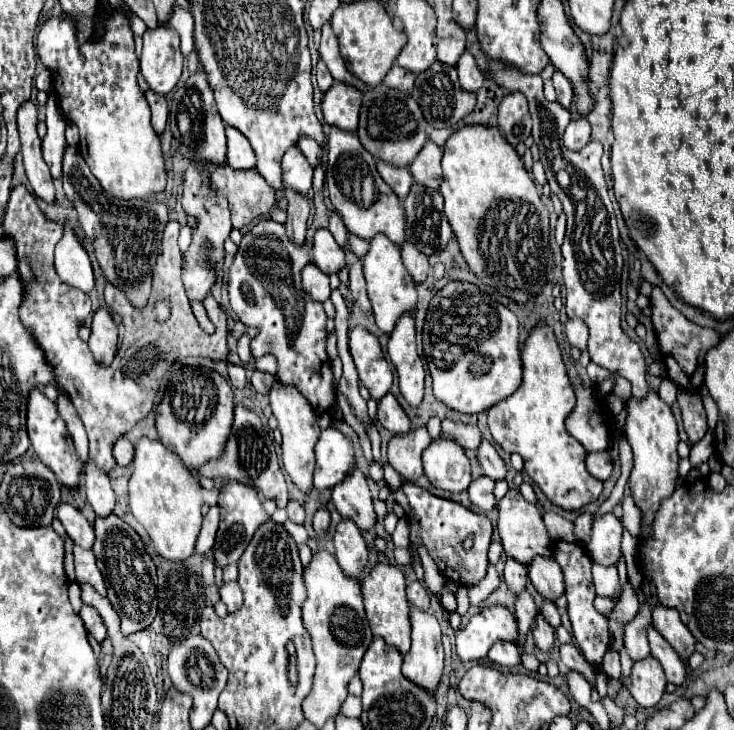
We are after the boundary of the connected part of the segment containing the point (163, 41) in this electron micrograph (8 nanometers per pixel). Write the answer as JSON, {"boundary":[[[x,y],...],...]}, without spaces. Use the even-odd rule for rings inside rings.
{"boundary":[[[159,24],[155,30],[145,30],[143,34],[143,54],[141,54],[141,74],[145,76],[149,88],[157,94],[169,94],[183,70],[183,56],[179,52],[179,34]]]}

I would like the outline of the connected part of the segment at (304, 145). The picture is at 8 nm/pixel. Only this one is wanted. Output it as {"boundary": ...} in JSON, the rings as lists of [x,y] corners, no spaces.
{"boundary":[[[303,136],[303,138],[297,142],[297,148],[305,154],[307,162],[309,162],[313,168],[317,168],[317,166],[321,164],[321,156],[323,156],[323,152],[321,152],[319,144],[317,144],[313,138],[305,138],[305,136]]]}

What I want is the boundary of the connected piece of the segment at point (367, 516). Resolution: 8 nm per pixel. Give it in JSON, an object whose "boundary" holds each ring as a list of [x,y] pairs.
{"boundary":[[[353,468],[349,472],[349,478],[345,478],[341,486],[333,486],[331,500],[339,514],[343,518],[355,520],[361,530],[369,530],[377,522],[367,478],[361,474],[359,468]]]}

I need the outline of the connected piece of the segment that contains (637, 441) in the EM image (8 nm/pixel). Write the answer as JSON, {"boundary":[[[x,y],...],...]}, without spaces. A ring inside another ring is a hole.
{"boundary":[[[649,386],[647,394],[637,400],[637,398],[629,398],[625,402],[625,410],[627,410],[627,418],[623,424],[623,432],[625,438],[633,450],[633,458],[635,458],[635,466],[631,470],[629,476],[629,488],[631,488],[631,496],[635,500],[635,504],[641,508],[643,512],[643,530],[641,530],[641,538],[647,538],[649,534],[649,524],[653,522],[655,512],[659,510],[661,502],[665,498],[669,498],[675,490],[675,480],[677,480],[677,422],[675,416],[671,412],[671,406],[665,404],[657,390],[653,390]]]}

